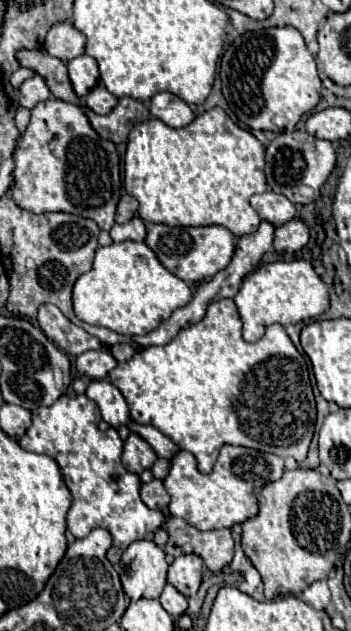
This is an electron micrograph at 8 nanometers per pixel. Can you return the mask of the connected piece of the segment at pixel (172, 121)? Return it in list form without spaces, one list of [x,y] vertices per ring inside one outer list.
[[[157,93],[151,99],[151,115],[167,123],[169,127],[185,127],[195,119],[195,113],[185,101],[173,93]]]

